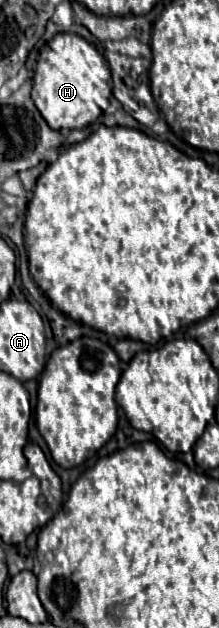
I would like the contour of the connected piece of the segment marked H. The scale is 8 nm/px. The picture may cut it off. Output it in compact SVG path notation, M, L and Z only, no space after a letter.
M57 33L41 51L33 75L33 103L51 129L83 129L110 105L111 71L105 57L75 33Z

